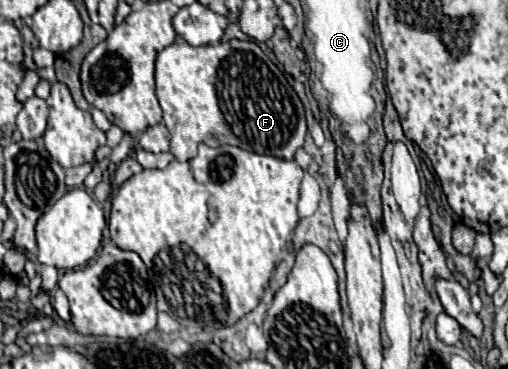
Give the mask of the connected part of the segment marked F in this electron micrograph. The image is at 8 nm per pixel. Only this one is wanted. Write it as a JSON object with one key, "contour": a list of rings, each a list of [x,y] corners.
{"contour":[[[234,39],[204,47],[178,41],[162,49],[156,59],[156,97],[170,131],[170,153],[178,161],[194,159],[200,143],[208,147],[236,145],[292,159],[308,133],[300,97],[254,41]]]}

